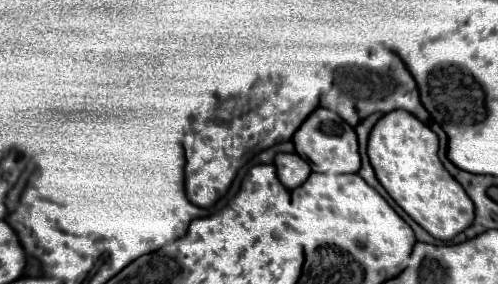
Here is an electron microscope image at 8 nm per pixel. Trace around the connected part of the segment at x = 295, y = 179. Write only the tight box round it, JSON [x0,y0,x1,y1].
[274,153,312,189]

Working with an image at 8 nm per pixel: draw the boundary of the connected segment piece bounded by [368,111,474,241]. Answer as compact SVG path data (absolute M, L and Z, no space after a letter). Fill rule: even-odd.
M408 111L386 113L368 139L368 159L386 193L434 239L448 241L472 223L474 205L462 185L442 167L436 151L436 133Z

